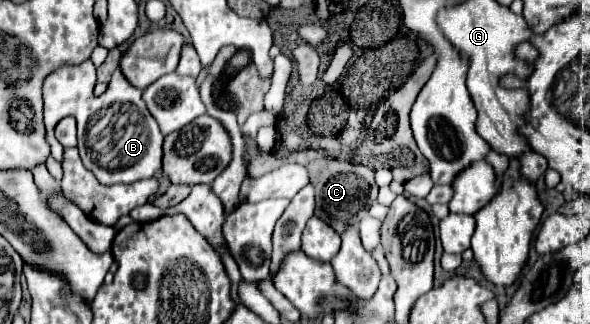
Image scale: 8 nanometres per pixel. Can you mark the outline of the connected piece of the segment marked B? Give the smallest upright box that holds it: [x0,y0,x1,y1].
[44,61,164,183]

